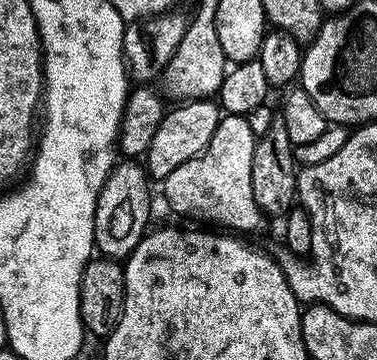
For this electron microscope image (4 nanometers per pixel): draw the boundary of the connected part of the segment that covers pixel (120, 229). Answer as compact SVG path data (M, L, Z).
M125 159L115 163L97 196L96 214L93 216L95 249L105 259L124 260L142 241L152 212L149 175L136 160Z

